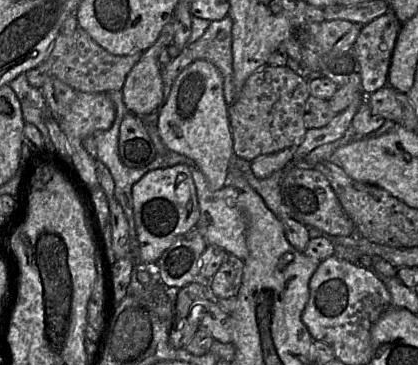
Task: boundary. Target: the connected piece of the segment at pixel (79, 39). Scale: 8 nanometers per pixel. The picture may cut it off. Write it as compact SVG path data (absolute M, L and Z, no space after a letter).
M78 26L73 34L59 34L53 44L48 58L39 66L28 70L25 74L29 84L41 88L50 77L55 77L76 91L88 93L107 93L121 91L125 79L144 52L117 56L97 44L86 30Z

